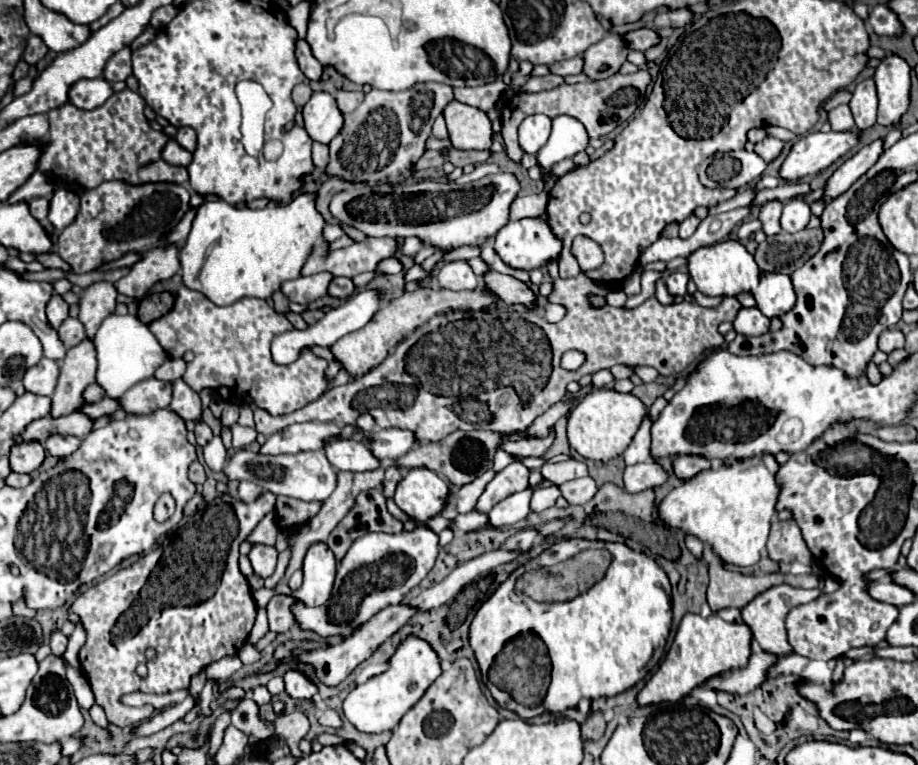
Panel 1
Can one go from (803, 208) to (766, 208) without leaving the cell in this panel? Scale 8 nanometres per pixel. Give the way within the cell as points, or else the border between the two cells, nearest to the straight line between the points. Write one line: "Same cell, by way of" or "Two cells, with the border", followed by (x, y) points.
Two cells, with the border (782, 231), (780, 218), (783, 212), (784, 203)

